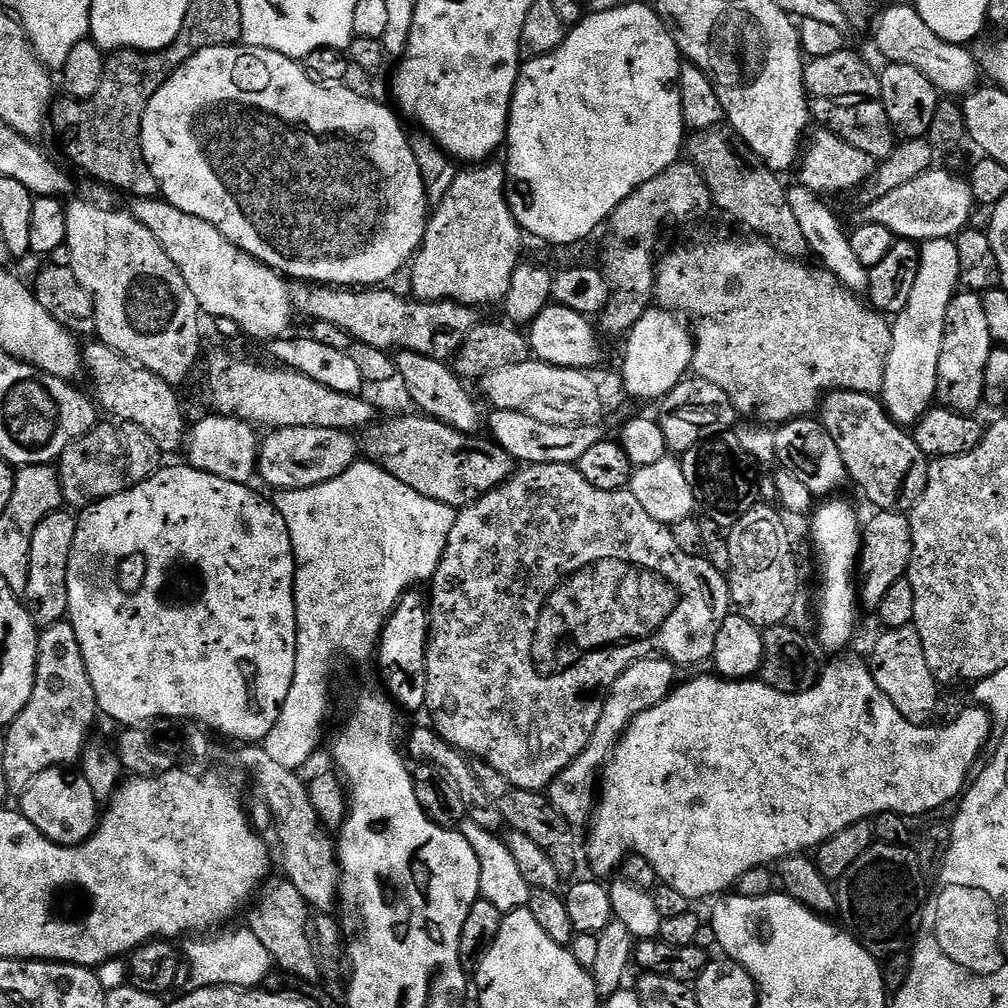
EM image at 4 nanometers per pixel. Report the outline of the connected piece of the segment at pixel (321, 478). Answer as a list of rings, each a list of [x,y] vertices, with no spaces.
[[[294,426],[269,431],[265,436],[268,437],[265,440],[263,437],[258,444],[258,476],[272,490],[285,492],[330,482],[330,478],[338,478],[338,474],[358,460],[358,440],[350,432]]]

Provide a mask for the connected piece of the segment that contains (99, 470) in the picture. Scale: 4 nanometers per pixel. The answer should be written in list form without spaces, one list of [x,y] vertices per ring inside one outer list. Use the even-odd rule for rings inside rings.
[[[97,423],[96,427],[78,438],[60,455],[58,471],[64,495],[64,504],[72,510],[83,510],[100,500],[123,492],[129,483],[128,463],[119,437],[119,427]]]

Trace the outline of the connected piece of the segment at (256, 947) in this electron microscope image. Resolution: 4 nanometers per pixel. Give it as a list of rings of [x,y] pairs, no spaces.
[[[247,926],[236,928],[233,932],[221,931],[207,938],[192,938],[188,945],[183,945],[182,956],[186,968],[192,971],[192,984],[198,988],[251,988],[259,989],[260,984],[271,972],[274,965],[270,950],[258,942],[258,938]]]

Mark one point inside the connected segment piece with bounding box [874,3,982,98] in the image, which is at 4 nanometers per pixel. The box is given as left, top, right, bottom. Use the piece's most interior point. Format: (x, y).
(901, 36)

